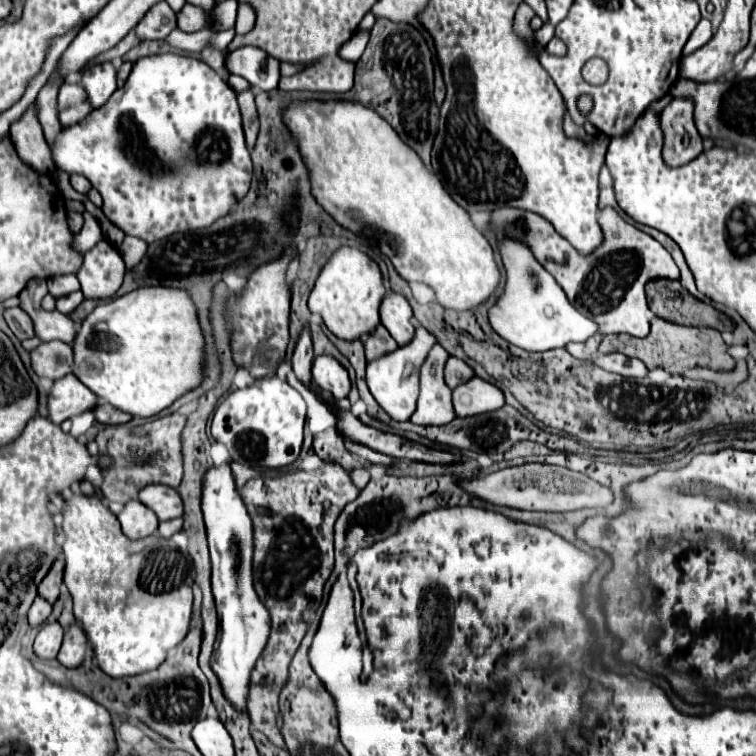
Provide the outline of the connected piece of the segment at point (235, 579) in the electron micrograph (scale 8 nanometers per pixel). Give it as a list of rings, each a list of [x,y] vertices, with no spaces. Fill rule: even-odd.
[[[227,464],[211,468],[203,482],[203,516],[207,526],[207,540],[213,564],[211,588],[219,614],[219,634],[211,656],[211,668],[221,678],[221,686],[239,710],[245,710],[245,696],[251,668],[259,658],[269,638],[269,612],[261,604],[253,588],[251,560],[253,560],[253,528],[247,508],[235,488]]]

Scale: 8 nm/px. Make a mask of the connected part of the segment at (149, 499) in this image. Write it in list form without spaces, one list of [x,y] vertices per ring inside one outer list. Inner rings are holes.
[[[149,484],[139,494],[137,500],[143,502],[147,508],[153,508],[159,520],[171,520],[183,514],[181,498],[177,496],[175,488],[163,484]]]

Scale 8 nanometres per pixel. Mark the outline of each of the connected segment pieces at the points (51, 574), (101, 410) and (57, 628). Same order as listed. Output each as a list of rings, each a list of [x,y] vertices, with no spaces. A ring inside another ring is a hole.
[[[59,554],[59,558],[53,562],[51,570],[47,572],[47,576],[39,584],[39,596],[43,596],[47,602],[53,604],[59,596],[61,582],[63,582],[63,556]]]
[[[97,402],[97,406],[93,408],[93,414],[95,414],[95,420],[99,424],[125,424],[131,420],[129,414],[109,406],[107,402]]]
[[[59,622],[43,624],[37,638],[35,638],[33,650],[39,658],[53,660],[53,658],[57,658],[57,652],[61,648],[61,640],[63,640],[63,628]]]

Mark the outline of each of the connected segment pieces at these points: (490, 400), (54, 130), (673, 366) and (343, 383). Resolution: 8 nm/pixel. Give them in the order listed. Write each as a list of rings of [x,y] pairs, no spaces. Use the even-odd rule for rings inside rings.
[[[477,376],[453,388],[453,408],[455,408],[455,414],[461,418],[491,412],[501,408],[503,404],[505,404],[505,398],[501,390]]]
[[[47,84],[37,100],[35,100],[35,110],[37,110],[37,118],[39,118],[39,124],[43,128],[43,134],[45,134],[45,140],[53,144],[55,136],[61,132],[61,124],[57,120],[57,110],[55,110],[55,100],[57,100],[57,90],[59,86],[57,84]]]
[[[653,318],[651,332],[645,338],[635,338],[635,336],[627,336],[627,334],[605,336],[599,346],[599,352],[601,354],[621,352],[629,358],[639,358],[641,362],[645,362],[645,366],[649,370],[663,368],[669,374],[681,374],[687,368],[699,366],[699,362],[703,362],[701,366],[711,368],[711,370],[729,372],[735,368],[735,360],[731,358],[729,348],[717,330],[713,330],[713,328],[687,328],[687,326],[667,322],[663,318]]]
[[[327,354],[315,356],[311,372],[313,372],[315,386],[333,394],[333,398],[337,398],[337,400],[347,398],[347,394],[351,390],[349,374],[333,356],[327,356]]]

